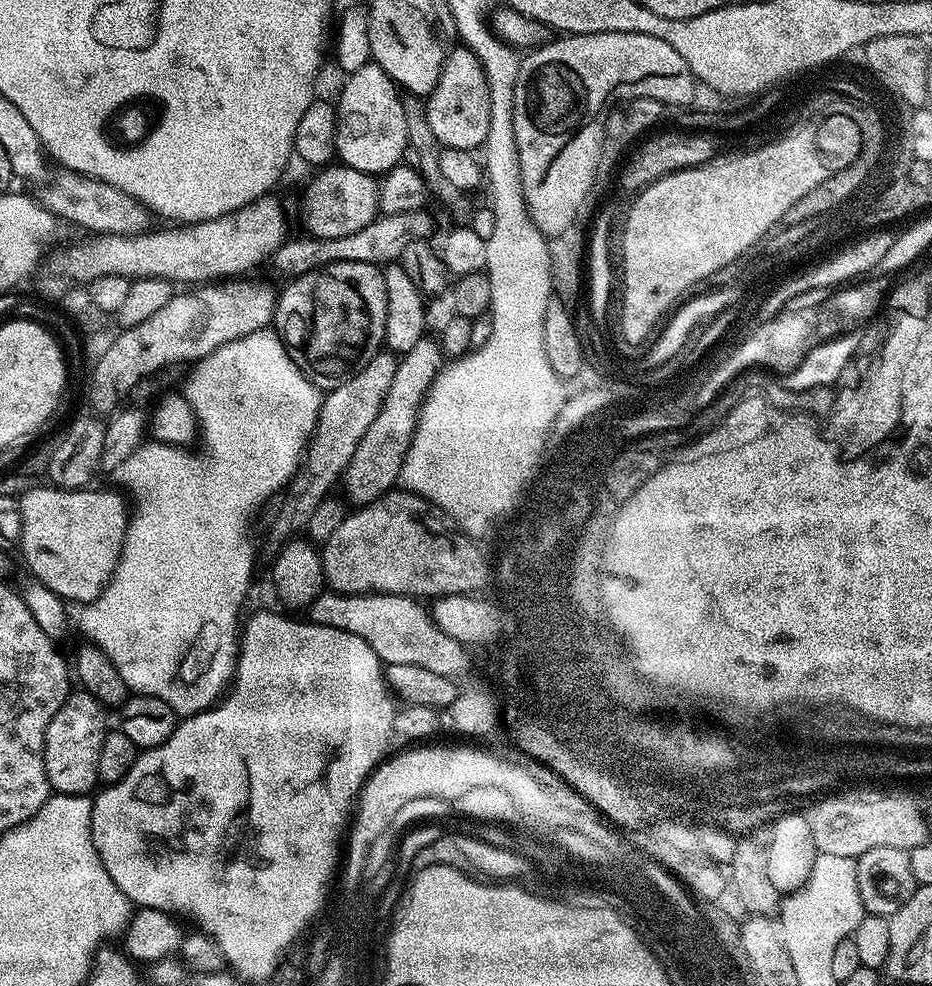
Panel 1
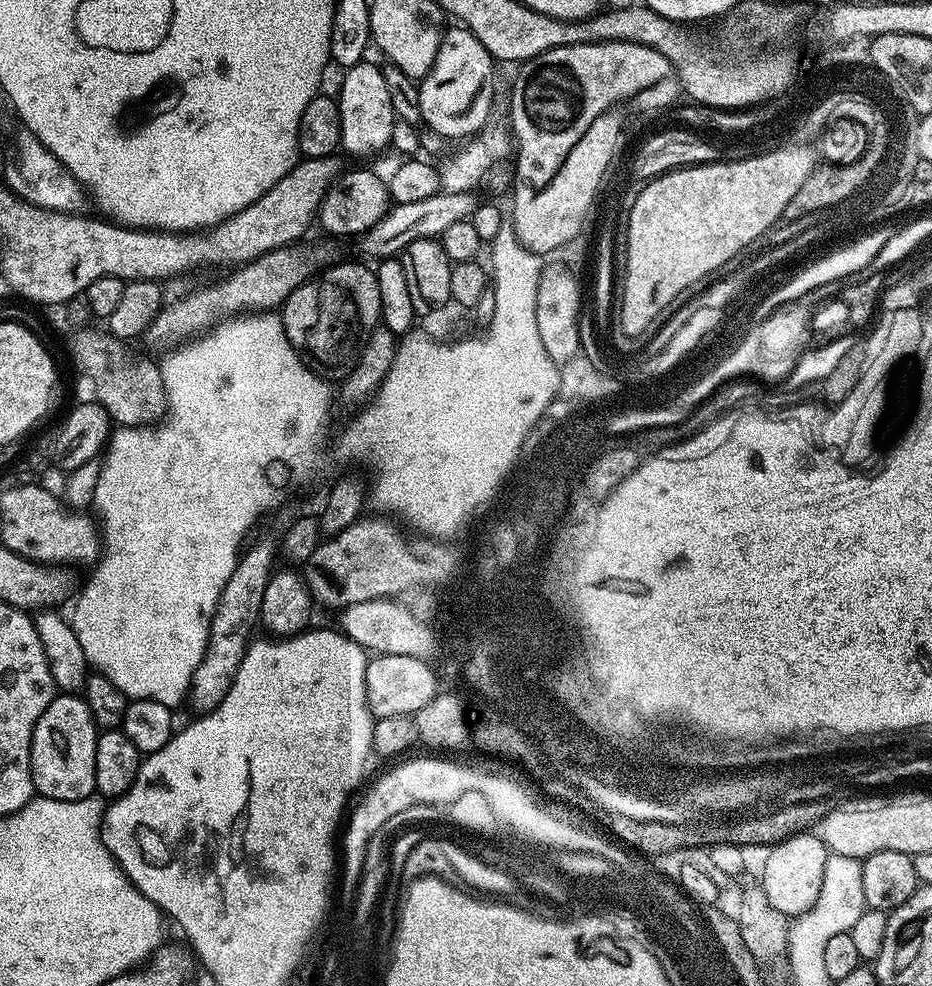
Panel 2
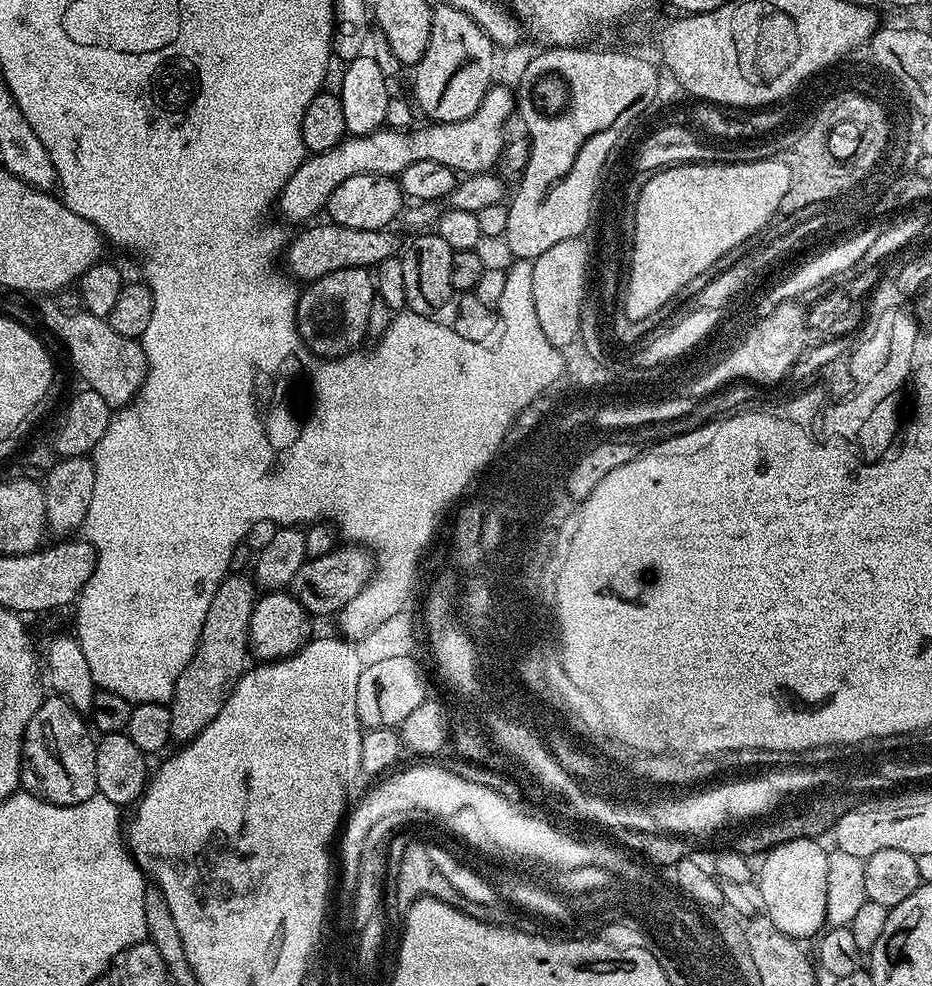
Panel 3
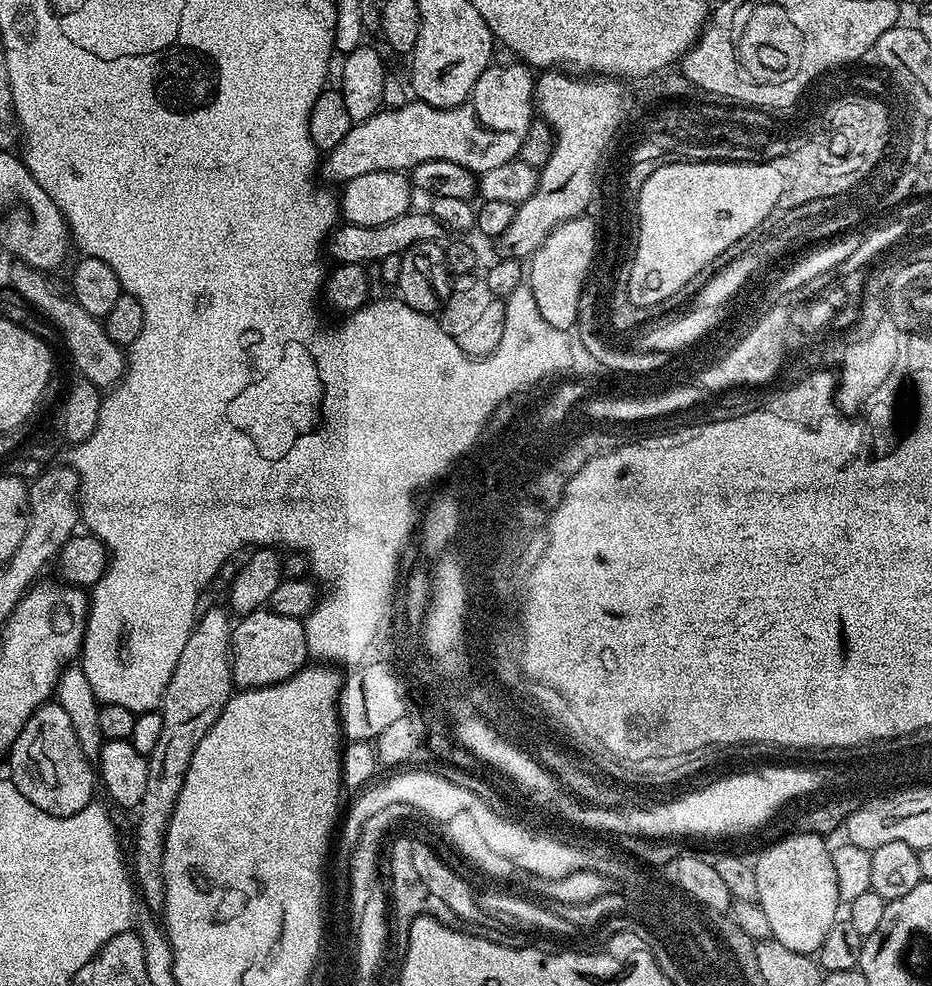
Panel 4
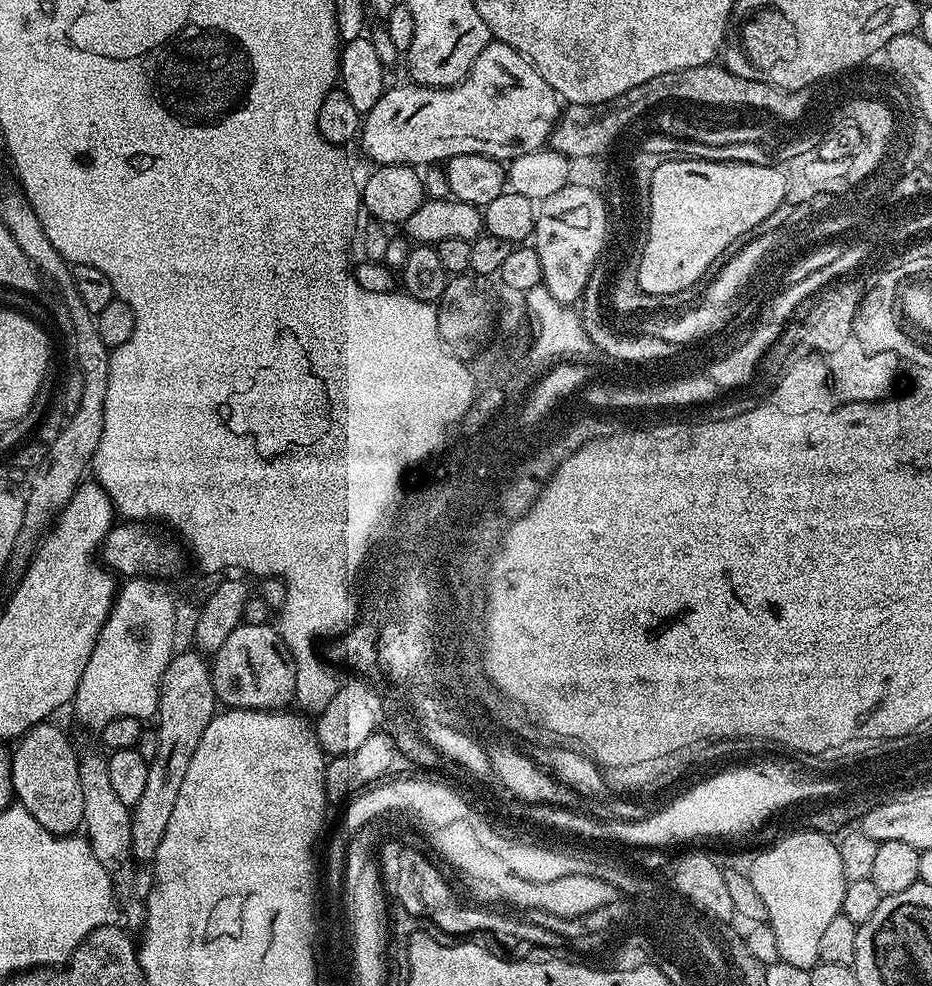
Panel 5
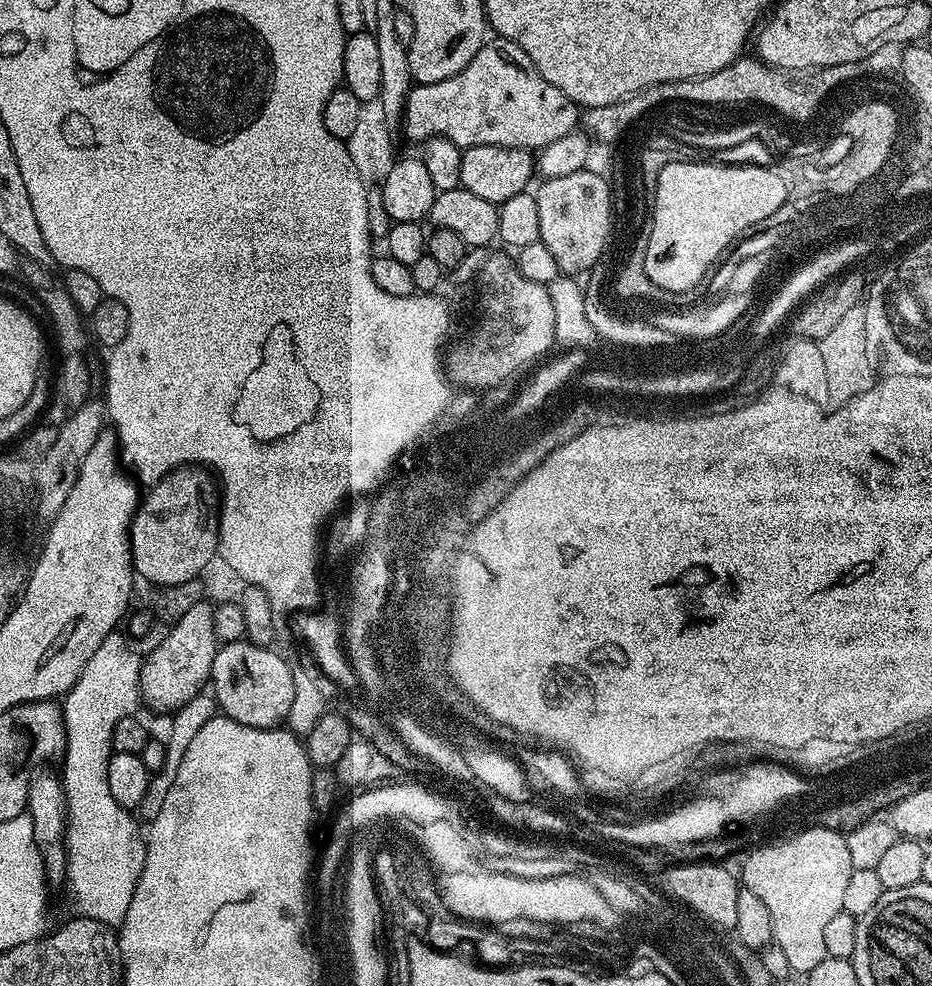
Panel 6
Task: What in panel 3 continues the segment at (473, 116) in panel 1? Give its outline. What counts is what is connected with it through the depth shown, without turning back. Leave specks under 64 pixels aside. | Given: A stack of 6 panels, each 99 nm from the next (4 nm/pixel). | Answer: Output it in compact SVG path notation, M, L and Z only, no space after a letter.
M440 2L432 9L430 42L426 54L414 66L416 81L412 88L416 91L414 104L428 115L429 121L438 124L453 124L470 118L478 110L485 92L493 87L492 71L496 60L492 57L494 45L492 39L462 10L446 6Z

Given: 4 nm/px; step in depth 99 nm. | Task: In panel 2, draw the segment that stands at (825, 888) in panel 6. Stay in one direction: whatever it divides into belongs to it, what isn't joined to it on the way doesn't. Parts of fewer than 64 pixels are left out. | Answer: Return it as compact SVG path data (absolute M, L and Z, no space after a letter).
M807 831L791 836L781 844L771 845L767 852L762 891L770 898L774 910L782 910L782 914L789 918L801 916L814 904L822 890L822 878L830 855L828 849L819 836Z

